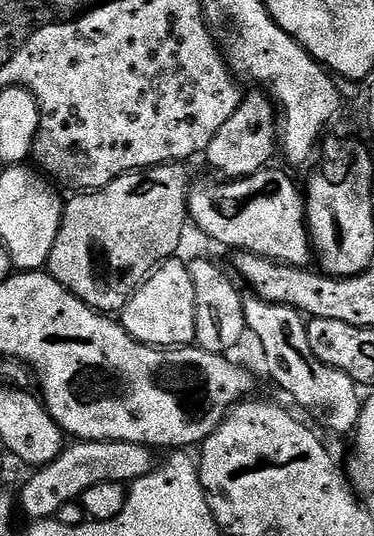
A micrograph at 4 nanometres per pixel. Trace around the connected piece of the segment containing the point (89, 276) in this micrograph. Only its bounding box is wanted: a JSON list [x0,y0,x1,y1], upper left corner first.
[47,162,191,313]

